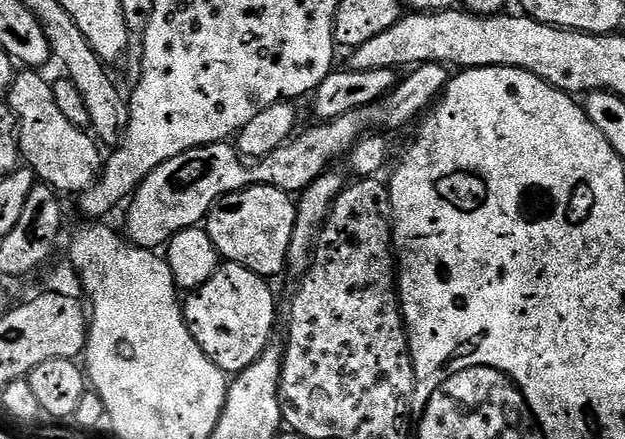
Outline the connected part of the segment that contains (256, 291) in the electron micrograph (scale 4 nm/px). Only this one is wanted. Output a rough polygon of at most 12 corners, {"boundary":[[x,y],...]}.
{"boundary":[[228,261],[181,317],[207,358],[244,373],[272,344],[268,278]]}

